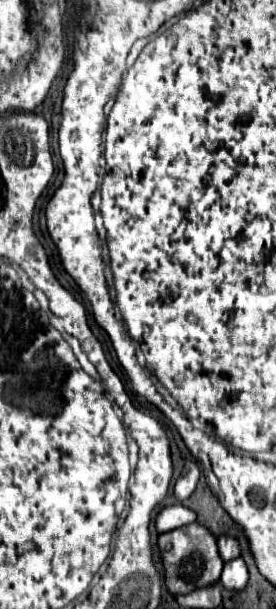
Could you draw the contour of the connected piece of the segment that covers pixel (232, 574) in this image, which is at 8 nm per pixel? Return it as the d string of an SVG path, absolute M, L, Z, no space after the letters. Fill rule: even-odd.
M235 558L231 562L225 562L223 574L221 574L221 584L231 590L243 590L247 584L247 566L243 558Z

